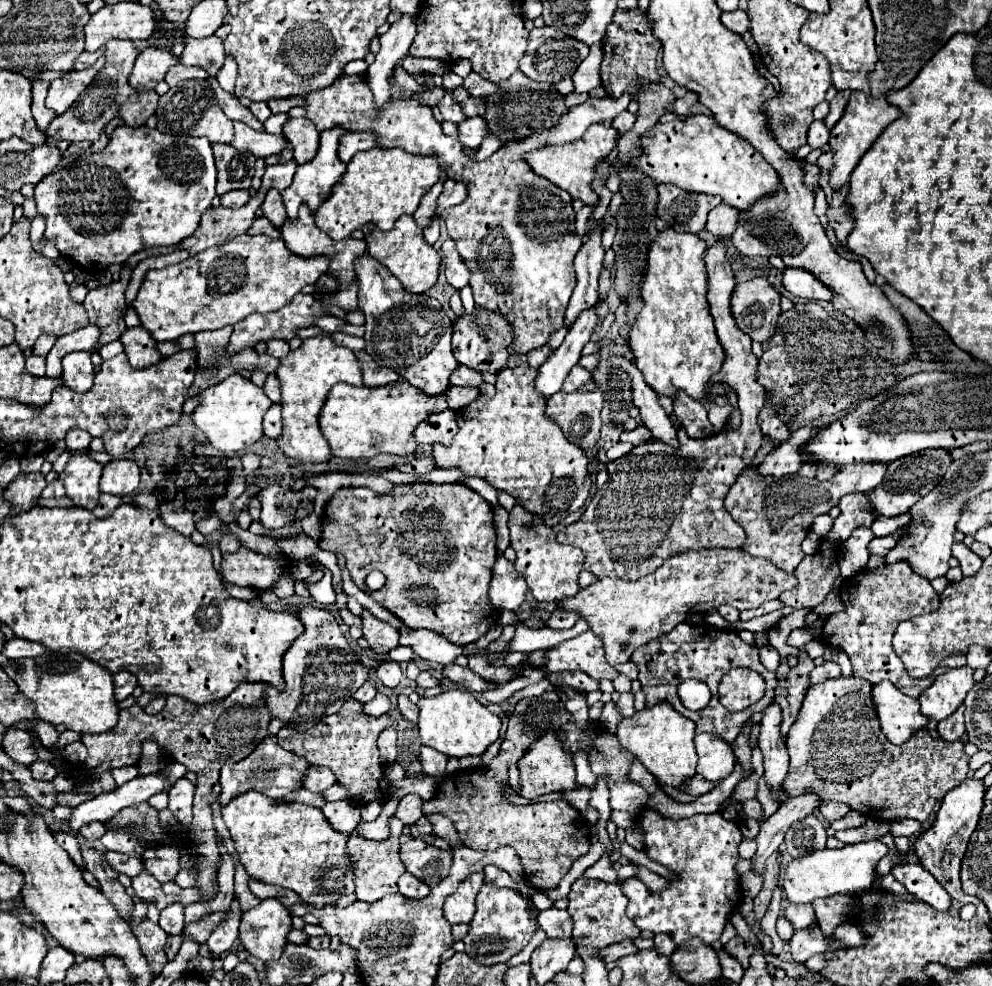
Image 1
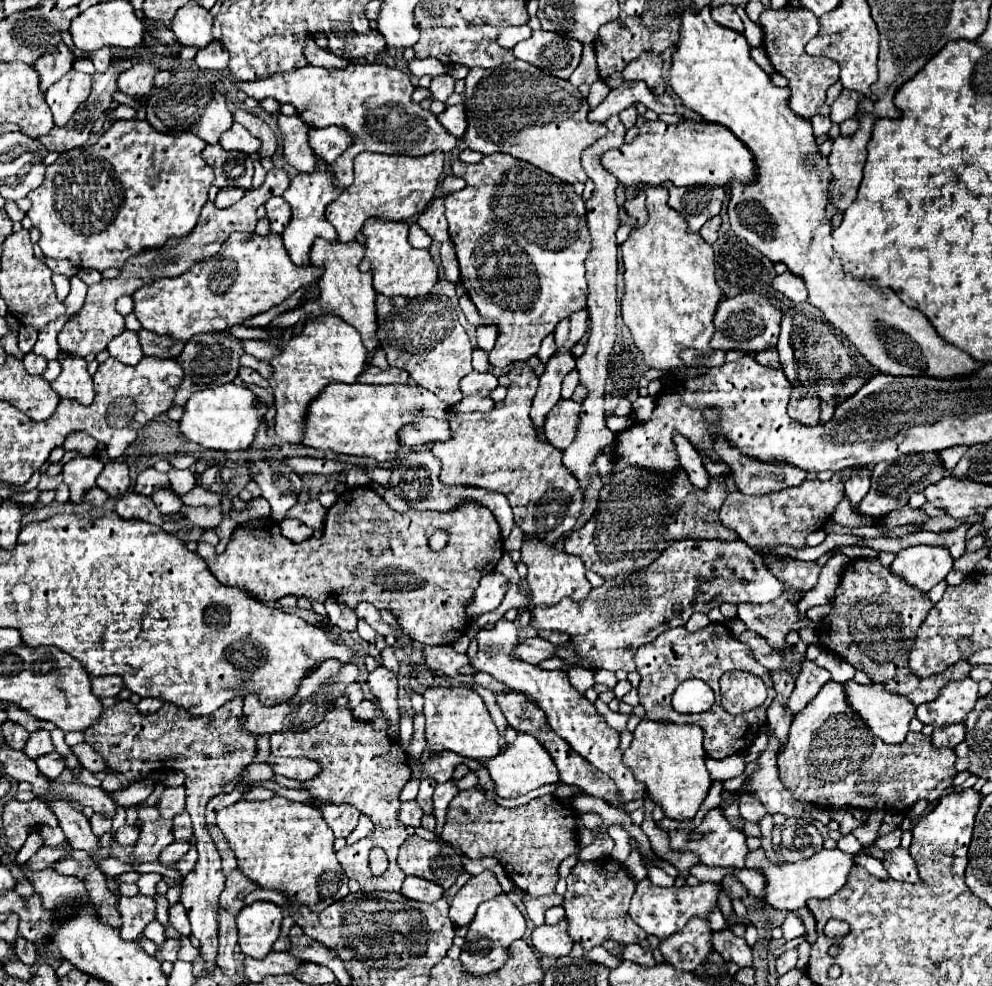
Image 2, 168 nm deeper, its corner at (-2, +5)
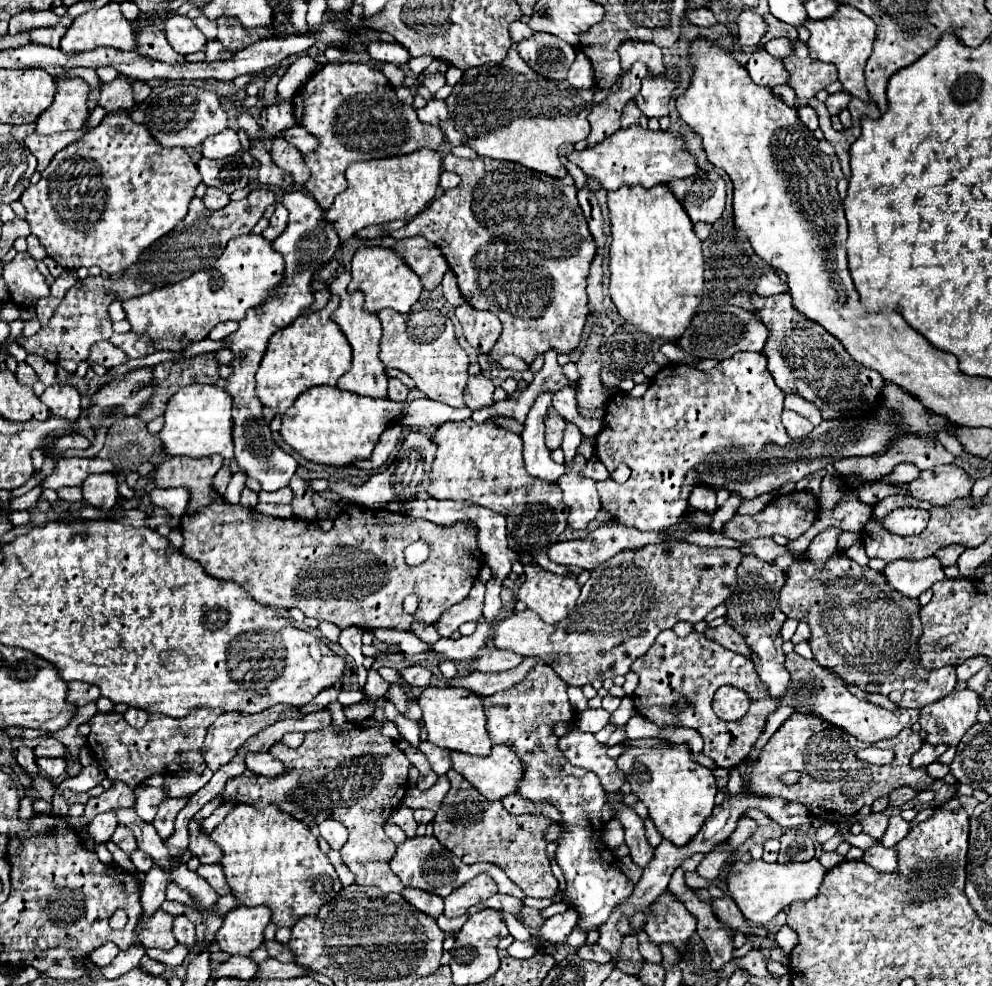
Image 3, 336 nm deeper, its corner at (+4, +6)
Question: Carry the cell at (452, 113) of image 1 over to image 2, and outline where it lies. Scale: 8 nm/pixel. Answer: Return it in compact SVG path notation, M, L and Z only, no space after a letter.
M438 75L432 79L430 91L434 99L438 99L440 103L446 103L446 99L454 93L454 79L450 75Z

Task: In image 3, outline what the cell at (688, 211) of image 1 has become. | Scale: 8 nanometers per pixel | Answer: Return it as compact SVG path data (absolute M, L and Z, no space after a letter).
M698 170L694 176L672 180L668 186L692 222L714 224L722 216L726 202L726 184L718 172Z

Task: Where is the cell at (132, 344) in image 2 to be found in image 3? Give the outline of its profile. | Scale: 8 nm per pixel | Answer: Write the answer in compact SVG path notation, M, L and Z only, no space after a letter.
M104 340L104 342L96 342L94 346L92 346L92 350L90 350L90 356L88 356L88 364L102 364L102 366L106 366L106 368L114 368L114 366L118 366L118 364L124 364L128 358L126 358L126 354L120 350L120 348L116 348L114 344L110 344L108 340Z

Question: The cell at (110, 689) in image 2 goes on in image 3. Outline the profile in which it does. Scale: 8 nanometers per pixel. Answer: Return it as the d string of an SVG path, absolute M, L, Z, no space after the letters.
M68 682L68 702L76 708L96 702L100 698L100 690L88 682Z

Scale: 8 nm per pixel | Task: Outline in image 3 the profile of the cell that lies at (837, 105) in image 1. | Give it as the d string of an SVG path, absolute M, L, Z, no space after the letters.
M836 92L836 94L828 96L826 108L828 108L830 116L834 116L834 114L840 114L848 106L848 102L850 102L850 96L846 92Z

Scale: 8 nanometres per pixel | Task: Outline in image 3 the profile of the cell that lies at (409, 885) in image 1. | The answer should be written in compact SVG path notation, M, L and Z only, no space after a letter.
M404 888L402 890L402 896L414 906L418 908L420 912L432 916L432 918L438 918L444 910L444 900L434 896L434 894L428 894L424 890L416 890L416 888Z

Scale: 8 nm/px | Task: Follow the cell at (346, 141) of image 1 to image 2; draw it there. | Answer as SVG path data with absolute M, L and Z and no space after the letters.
M326 127L326 129L310 129L310 145L314 153L328 163L334 163L348 147L354 143L354 135L344 127Z

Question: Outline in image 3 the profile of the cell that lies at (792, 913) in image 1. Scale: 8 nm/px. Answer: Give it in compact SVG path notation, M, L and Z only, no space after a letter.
M782 926L780 932L776 934L776 944L784 950L784 952L790 952L798 942L798 936L794 934L794 930L790 930L788 926Z

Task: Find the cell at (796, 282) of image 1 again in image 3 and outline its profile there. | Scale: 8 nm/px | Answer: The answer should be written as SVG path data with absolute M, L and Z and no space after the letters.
M768 268L762 272L758 284L756 284L756 294L758 296L774 296L780 292L788 292L788 286L778 278L774 268Z

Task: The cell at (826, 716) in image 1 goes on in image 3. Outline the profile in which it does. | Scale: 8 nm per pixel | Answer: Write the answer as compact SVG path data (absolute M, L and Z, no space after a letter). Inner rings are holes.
M792 714L784 722L784 726L764 744L758 758L748 764L748 758L738 764L740 776L744 780L746 792L754 796L780 796L790 802L804 804L812 816L820 816L830 824L838 824L842 820L852 818L862 806L872 804L880 796L888 796L892 790L900 786L910 786L916 790L928 790L934 782L924 768L912 768L910 758L922 746L920 734L912 728L902 730L896 738L880 740L875 744L866 744L852 738L844 730L812 716L812 714ZM874 746L894 750L896 758L886 766L872 766L856 760L856 752L860 748ZM788 770L798 770L800 782L794 786L786 786L780 782L780 776Z

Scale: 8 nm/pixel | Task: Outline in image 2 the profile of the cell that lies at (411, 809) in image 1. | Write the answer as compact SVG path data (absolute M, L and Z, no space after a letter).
M406 801L402 803L400 811L398 811L398 819L404 823L404 825L412 825L412 827L418 827L420 825L420 819L422 819L422 809L416 801Z

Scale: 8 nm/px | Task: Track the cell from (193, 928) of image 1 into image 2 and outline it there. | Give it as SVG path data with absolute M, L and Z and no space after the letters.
M166 939L160 947L160 955L156 955L156 959L166 959L166 961L176 961L178 959L178 947L180 947L180 939Z

